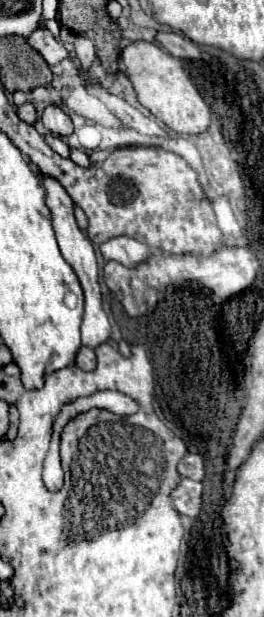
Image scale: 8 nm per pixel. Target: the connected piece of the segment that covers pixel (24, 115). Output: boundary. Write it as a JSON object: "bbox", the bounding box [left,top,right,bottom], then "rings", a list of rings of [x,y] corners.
{"bbox":[18,102,38,124],"rings":[[[26,102],[26,104],[22,104],[22,106],[18,108],[18,116],[20,116],[24,122],[28,122],[28,124],[34,124],[36,118],[38,118],[36,108],[34,108],[30,102]]]}

